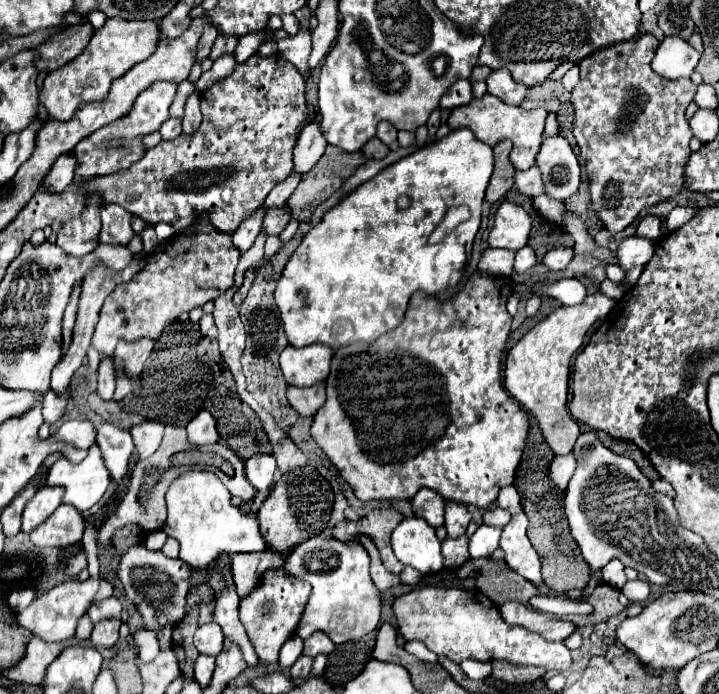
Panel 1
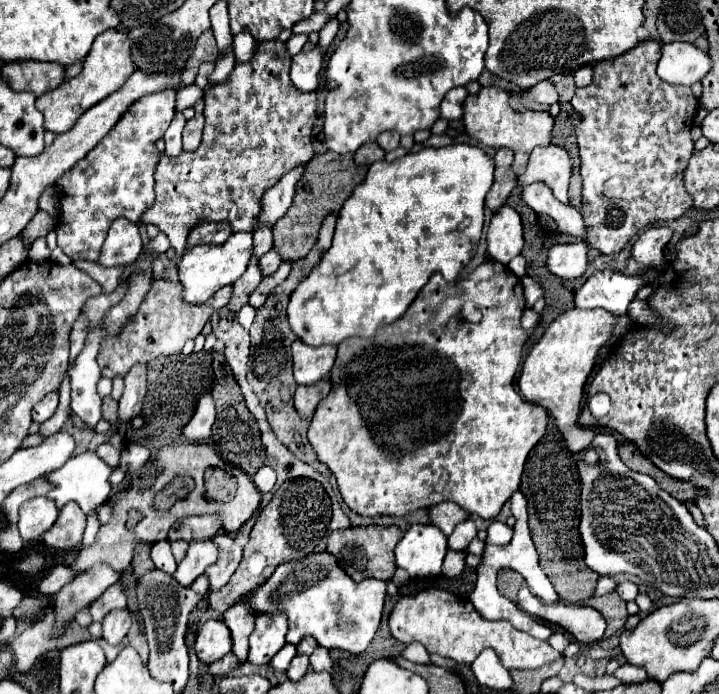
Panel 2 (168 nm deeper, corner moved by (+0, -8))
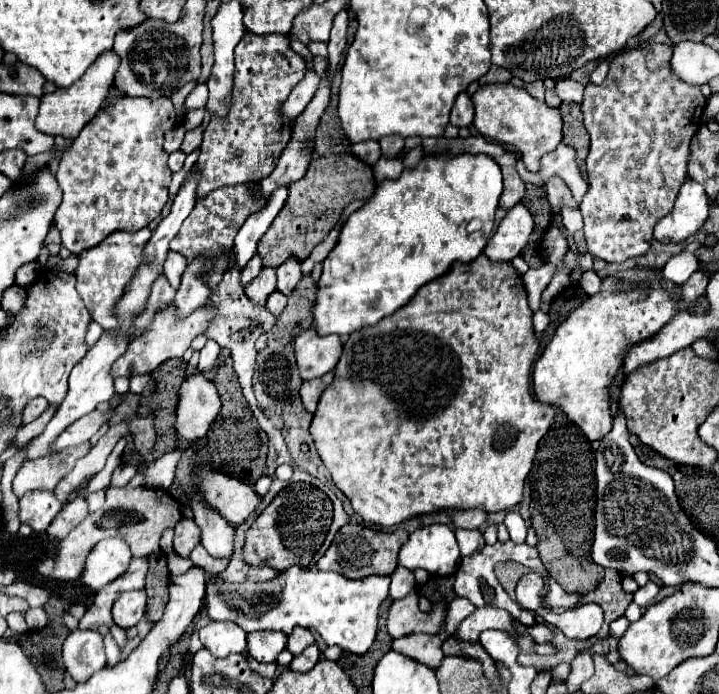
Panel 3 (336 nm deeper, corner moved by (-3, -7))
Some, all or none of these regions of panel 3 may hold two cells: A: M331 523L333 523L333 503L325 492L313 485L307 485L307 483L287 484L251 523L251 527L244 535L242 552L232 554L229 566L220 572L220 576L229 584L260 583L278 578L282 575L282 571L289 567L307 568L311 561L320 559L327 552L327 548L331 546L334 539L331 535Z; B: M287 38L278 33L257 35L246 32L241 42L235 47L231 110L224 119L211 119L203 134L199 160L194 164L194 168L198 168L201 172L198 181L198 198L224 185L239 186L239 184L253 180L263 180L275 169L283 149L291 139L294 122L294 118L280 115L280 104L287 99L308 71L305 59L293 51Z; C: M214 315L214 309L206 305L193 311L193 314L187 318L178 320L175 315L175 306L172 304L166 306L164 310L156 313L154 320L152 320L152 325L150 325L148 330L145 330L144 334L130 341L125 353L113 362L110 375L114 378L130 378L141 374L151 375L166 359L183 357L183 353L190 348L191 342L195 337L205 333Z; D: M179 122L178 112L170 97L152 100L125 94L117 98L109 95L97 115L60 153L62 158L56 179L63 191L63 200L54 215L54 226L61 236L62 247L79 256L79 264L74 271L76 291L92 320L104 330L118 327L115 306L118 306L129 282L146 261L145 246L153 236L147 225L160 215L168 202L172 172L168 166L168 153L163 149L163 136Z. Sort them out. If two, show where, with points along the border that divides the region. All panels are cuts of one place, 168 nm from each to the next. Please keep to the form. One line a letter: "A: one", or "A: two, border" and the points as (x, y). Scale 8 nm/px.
A: two, border (242, 552), (242, 557), (247, 562), (254, 564), (265, 563), (281, 572)
B: one
C: one
D: two, border (146, 227), (132, 232), (116, 230), (97, 245), (83, 250), (79, 255)

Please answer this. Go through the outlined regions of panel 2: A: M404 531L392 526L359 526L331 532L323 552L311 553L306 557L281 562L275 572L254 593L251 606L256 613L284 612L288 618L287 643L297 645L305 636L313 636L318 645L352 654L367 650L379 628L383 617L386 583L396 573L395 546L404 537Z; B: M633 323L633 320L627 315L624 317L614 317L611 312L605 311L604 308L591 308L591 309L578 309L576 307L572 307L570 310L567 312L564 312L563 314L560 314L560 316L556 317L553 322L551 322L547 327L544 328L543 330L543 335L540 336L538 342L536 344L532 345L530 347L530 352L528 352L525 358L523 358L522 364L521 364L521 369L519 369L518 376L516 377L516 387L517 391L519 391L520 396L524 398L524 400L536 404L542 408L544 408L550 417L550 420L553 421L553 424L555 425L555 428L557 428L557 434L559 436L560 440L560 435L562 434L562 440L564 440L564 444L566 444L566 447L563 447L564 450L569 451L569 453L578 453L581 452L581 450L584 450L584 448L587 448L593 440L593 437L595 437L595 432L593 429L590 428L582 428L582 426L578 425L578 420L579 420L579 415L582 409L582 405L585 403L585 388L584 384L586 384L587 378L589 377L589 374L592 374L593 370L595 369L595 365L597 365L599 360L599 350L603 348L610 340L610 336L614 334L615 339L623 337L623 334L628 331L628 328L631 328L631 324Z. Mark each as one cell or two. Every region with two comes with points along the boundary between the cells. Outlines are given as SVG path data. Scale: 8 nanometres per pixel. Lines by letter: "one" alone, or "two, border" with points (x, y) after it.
A: two, border (325, 551), (329, 551), (337, 563), (356, 581), (365, 577), (376, 577), (384, 581)
B: one

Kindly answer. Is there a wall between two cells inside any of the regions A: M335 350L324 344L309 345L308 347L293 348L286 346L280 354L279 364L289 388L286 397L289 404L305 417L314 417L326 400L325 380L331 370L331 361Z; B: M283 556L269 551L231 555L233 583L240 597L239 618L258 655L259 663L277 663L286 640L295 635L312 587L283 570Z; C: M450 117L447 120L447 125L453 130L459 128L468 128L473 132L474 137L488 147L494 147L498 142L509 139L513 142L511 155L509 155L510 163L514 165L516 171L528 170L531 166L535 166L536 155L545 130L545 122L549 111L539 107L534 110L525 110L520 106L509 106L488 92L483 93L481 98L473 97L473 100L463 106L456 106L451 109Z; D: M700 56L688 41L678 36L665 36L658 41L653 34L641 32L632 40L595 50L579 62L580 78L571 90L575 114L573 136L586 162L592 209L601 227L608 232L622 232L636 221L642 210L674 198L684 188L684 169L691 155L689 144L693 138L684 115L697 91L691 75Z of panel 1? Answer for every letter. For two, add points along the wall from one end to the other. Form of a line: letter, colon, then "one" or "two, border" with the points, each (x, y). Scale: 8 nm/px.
A: two, border (324, 383), (320, 382), (306, 387), (289, 386)
B: two, border (280, 567), (269, 568), (261, 577), (260, 582), (247, 595), (240, 597)
C: one
D: two, border (659, 41), (650, 60), (650, 66), (663, 77), (670, 79), (679, 77), (690, 78)

